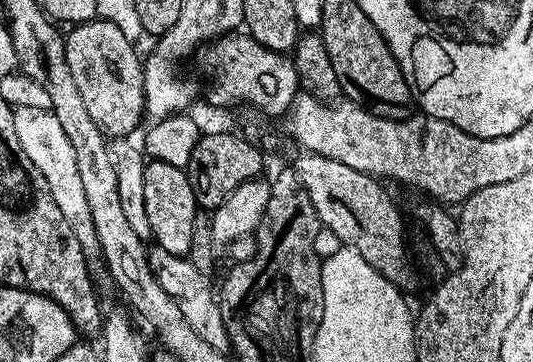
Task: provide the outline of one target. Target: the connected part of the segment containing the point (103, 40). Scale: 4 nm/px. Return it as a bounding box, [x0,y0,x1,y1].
[63,19,145,138]

